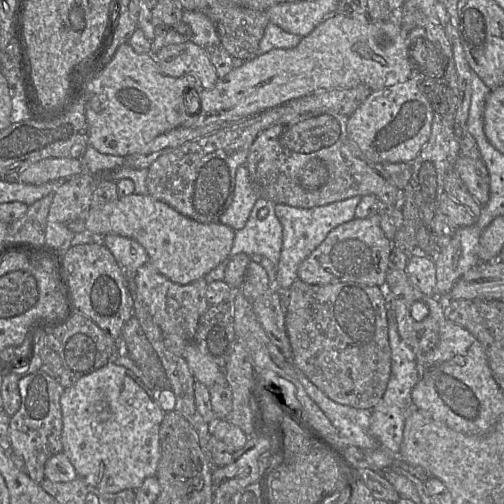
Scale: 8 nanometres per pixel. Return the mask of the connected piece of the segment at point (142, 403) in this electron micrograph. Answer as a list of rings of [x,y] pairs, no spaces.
[[[114,362],[108,363],[99,369],[82,375],[75,384],[65,388],[60,397],[62,413],[62,452],[65,453],[71,464],[74,466],[79,478],[82,478],[102,493],[118,493],[125,489],[137,490],[141,487],[147,477],[156,476],[158,463],[161,458],[159,431],[164,414],[166,413],[160,407],[157,399],[157,391],[158,390],[149,389],[140,378],[133,374],[132,371],[124,366],[115,364]]]

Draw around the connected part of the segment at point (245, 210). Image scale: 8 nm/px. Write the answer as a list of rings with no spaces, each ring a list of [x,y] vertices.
[[[240,165],[236,170],[232,201],[219,222],[235,231],[243,228],[258,197],[246,165]]]

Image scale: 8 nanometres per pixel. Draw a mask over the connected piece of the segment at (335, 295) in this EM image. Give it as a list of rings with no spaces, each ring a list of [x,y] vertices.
[[[297,279],[284,296],[293,364],[333,401],[354,408],[375,407],[391,373],[388,295],[384,287],[354,282],[311,285]]]

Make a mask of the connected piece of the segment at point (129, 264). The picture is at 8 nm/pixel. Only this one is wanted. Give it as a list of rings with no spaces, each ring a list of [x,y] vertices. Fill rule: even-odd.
[[[85,230],[74,234],[70,241],[70,248],[86,243],[103,243],[127,275],[133,275],[139,267],[149,261],[145,248],[136,240],[125,236],[116,234],[100,236]]]

